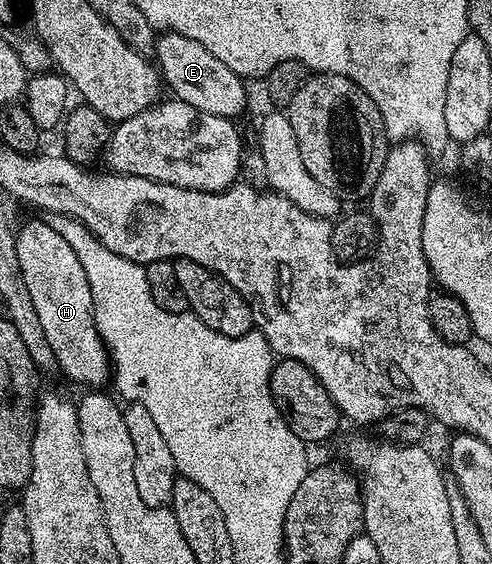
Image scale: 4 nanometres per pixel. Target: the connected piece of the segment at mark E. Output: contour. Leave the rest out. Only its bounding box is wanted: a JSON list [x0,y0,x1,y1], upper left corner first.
[153,32,247,119]

